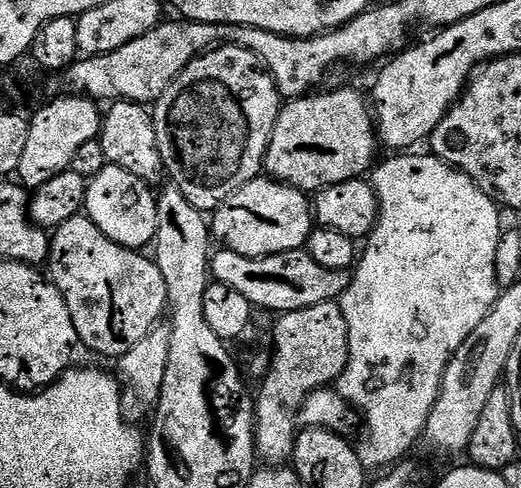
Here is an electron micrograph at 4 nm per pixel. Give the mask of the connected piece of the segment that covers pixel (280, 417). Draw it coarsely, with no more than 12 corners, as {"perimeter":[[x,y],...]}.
{"perimeter":[[339,302],[279,316],[256,453],[284,465],[310,393],[348,364]]}

